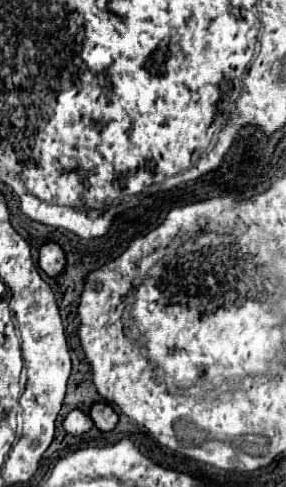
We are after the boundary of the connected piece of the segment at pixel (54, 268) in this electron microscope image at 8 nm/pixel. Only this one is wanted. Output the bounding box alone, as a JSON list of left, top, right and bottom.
[38,241,66,277]

